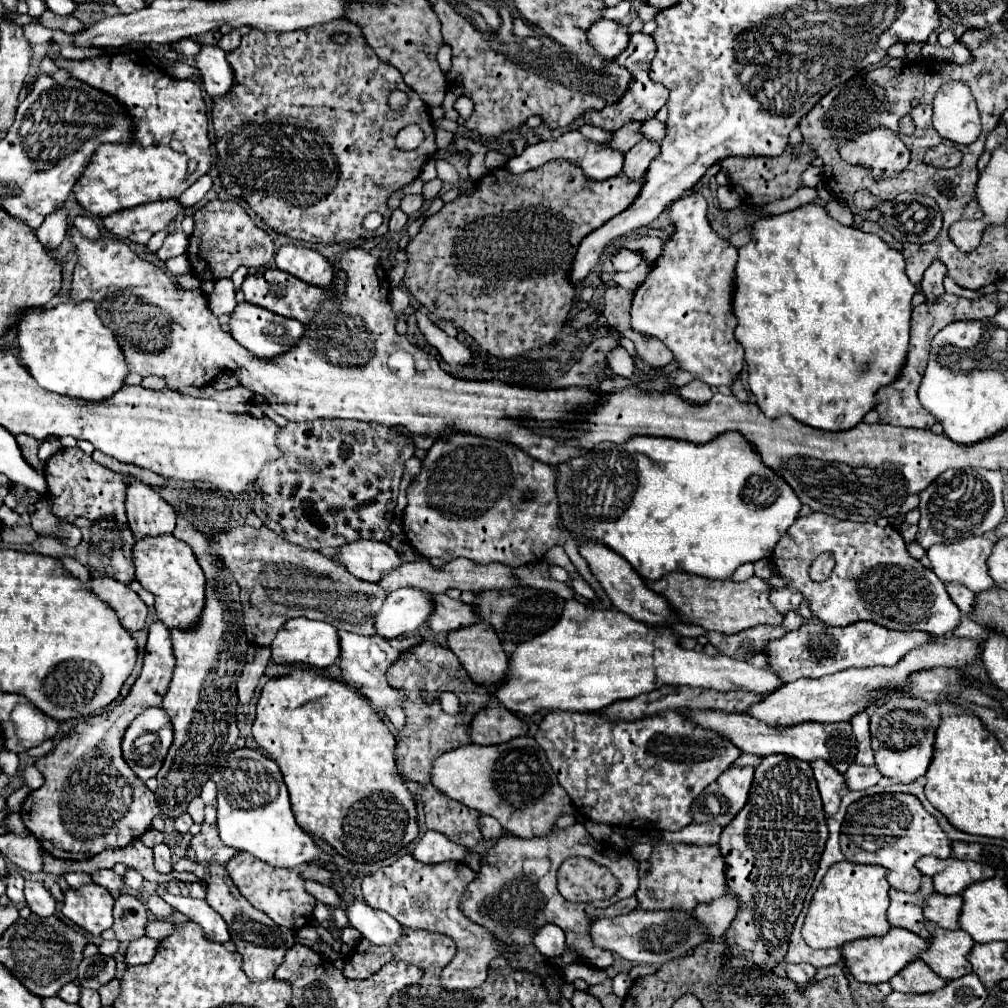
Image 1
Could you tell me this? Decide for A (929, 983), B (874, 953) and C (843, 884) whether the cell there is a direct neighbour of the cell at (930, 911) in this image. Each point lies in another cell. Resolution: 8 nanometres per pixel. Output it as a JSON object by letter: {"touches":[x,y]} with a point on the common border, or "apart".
{"A":"apart","B":"apart","C":"apart"}

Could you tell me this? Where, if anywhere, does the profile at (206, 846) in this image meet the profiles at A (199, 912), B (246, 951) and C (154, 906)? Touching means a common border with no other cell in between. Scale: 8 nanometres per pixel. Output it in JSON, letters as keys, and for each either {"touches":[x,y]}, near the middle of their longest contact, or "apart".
{"A":"apart","B":{"touches":[216,861]},"C":"apart"}

